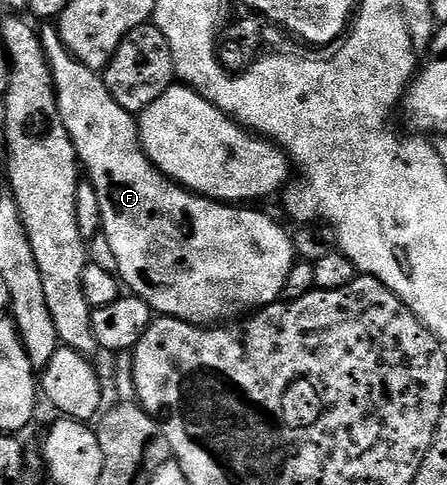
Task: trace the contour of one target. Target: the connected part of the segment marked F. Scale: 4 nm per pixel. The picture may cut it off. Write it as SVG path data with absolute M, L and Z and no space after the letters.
M47 24L42 27L41 37L47 63L51 66L51 80L55 86L55 96L57 98L57 108L61 112L61 120L69 132L69 136L75 145L75 156L79 159L80 167L85 171L91 187L97 192L97 200L101 200L101 220L103 221L103 233L109 240L113 248L113 256L117 256L117 274L121 279L122 285L127 286L134 297L145 300L149 303L152 311L156 315L166 316L168 318L180 318L186 322L192 322L195 326L213 326L216 324L227 324L248 312L258 312L264 306L272 306L274 302L283 298L283 289L285 280L289 280L289 272L296 264L295 249L291 243L291 234L283 231L273 219L261 211L259 208L244 208L239 204L228 204L225 202L214 202L212 198L203 198L183 186L178 186L176 182L164 176L157 167L149 160L147 153L143 151L143 145L139 143L139 123L136 115L130 114L113 96L109 96L109 88L104 84L102 77L96 71L85 68L71 55L65 48L61 40L58 29L54 25Z

